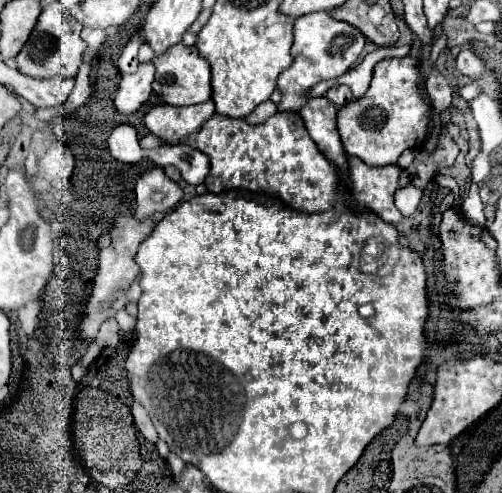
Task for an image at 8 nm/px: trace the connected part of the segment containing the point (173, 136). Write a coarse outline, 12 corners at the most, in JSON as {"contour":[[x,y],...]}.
{"contour":[[214,104],[154,106],[146,128],[178,144],[214,114]]}

